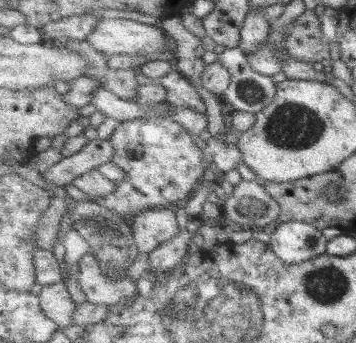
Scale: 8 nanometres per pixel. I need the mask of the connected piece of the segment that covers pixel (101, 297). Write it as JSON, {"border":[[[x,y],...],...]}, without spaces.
{"border":[[[93,254],[86,255],[80,267],[82,273],[77,277],[78,282],[86,293],[88,301],[96,305],[115,306],[126,297],[133,298],[139,293],[137,281],[130,277],[114,281],[113,275],[102,271],[98,259]]]}

